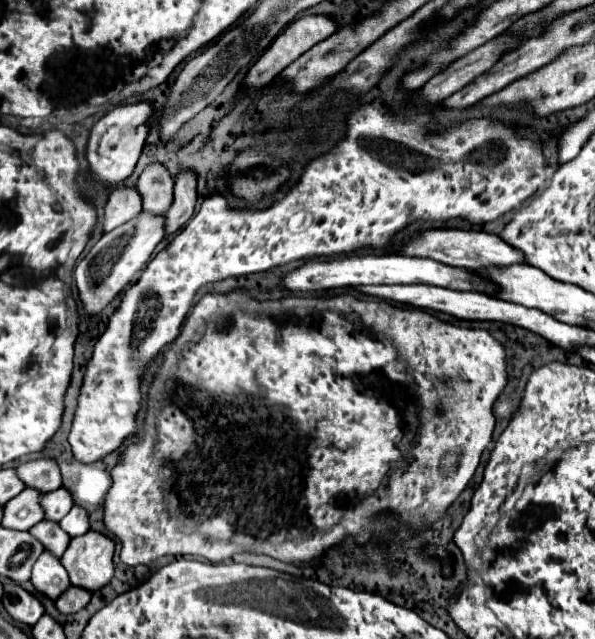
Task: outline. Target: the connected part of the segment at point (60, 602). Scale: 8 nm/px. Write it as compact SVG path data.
M69 586L69 588L55 600L55 606L57 606L59 612L63 612L63 614L73 614L73 612L79 612L81 608L85 608L89 600L91 600L91 592L89 592L89 590L77 588L77 586Z

